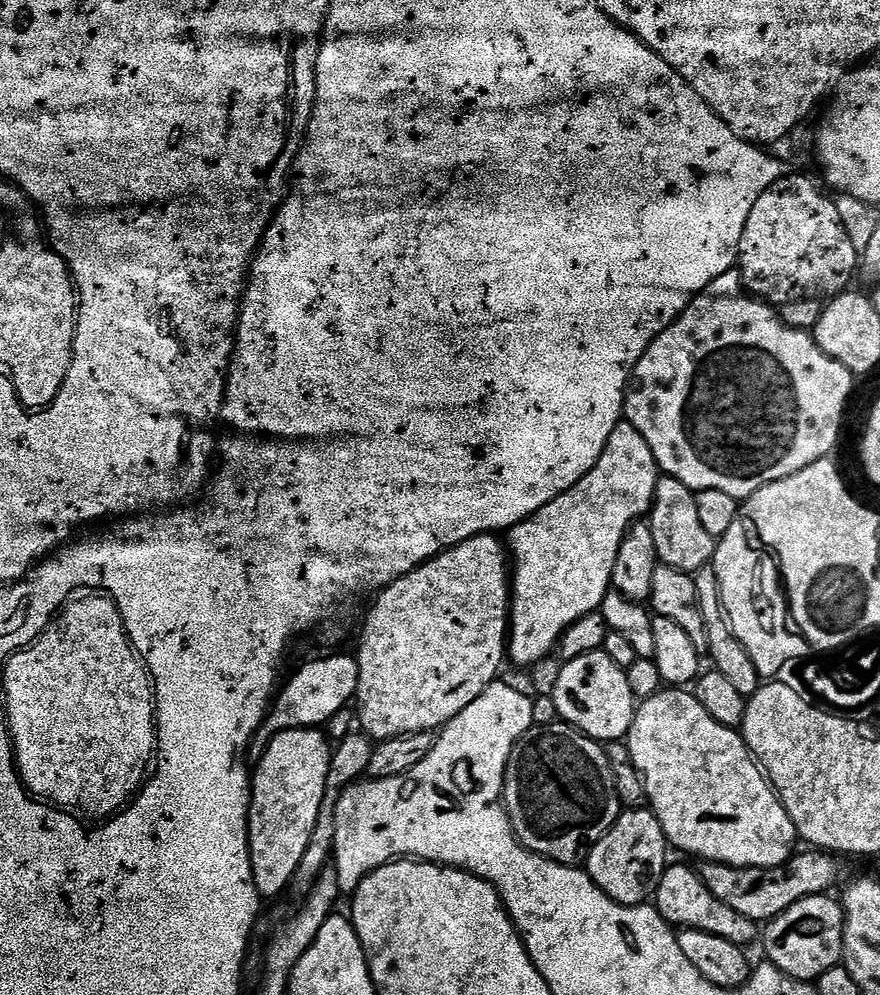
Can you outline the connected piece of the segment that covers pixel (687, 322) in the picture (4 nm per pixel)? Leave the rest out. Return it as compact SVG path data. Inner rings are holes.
M733 270L714 278L706 290L702 290L686 306L686 310L674 321L638 358L638 362L632 371L632 377L628 380L628 391L624 393L624 414L623 419L633 424L646 438L646 446L656 459L656 467L665 476L678 478L687 488L693 492L705 492L706 490L722 490L722 494L730 494L730 498L741 502L753 496L762 486L770 482L778 482L814 462L825 459L828 452L836 444L840 436L840 423L844 420L844 407L848 404L848 395L852 392L854 377L842 362L830 358L816 344L815 335L812 332L796 330L780 320L780 313L771 303L749 294L745 287L739 271Z

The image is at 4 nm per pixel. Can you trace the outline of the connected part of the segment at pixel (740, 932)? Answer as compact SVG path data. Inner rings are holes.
M669 863L662 874L662 882L656 888L654 906L669 924L677 929L693 928L706 934L718 934L718 938L726 938L741 946L757 943L757 921L746 918L746 914L738 914L738 910L730 910L726 902L711 892L702 882L699 871L695 867L687 868L684 864ZM757 928L757 932L756 932Z

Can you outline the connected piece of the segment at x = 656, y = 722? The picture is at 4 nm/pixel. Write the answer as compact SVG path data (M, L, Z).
M668 686L661 691L655 692L648 700L639 701L636 717L632 720L626 743L634 766L644 778L651 811L655 812L658 822L664 831L664 836L668 839L668 843L673 849L681 848L682 851L689 852L692 856L701 856L699 859L704 862L729 864L730 866L742 866L743 868L782 866L793 856L795 848L792 847L798 844L794 822L784 808L784 803L776 795L776 790L772 787L767 775L762 771L752 753L748 751L743 735L735 728L722 726L722 722L714 722L714 718L710 718L710 714L706 714L702 702L698 702L698 698L691 691L685 690L680 686Z

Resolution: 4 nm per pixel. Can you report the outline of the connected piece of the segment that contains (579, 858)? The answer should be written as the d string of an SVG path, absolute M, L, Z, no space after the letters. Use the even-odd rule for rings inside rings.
M563 722L533 726L516 743L504 772L502 799L516 837L525 848L560 864L573 866L585 863L592 847L612 829L622 811L607 747Z

